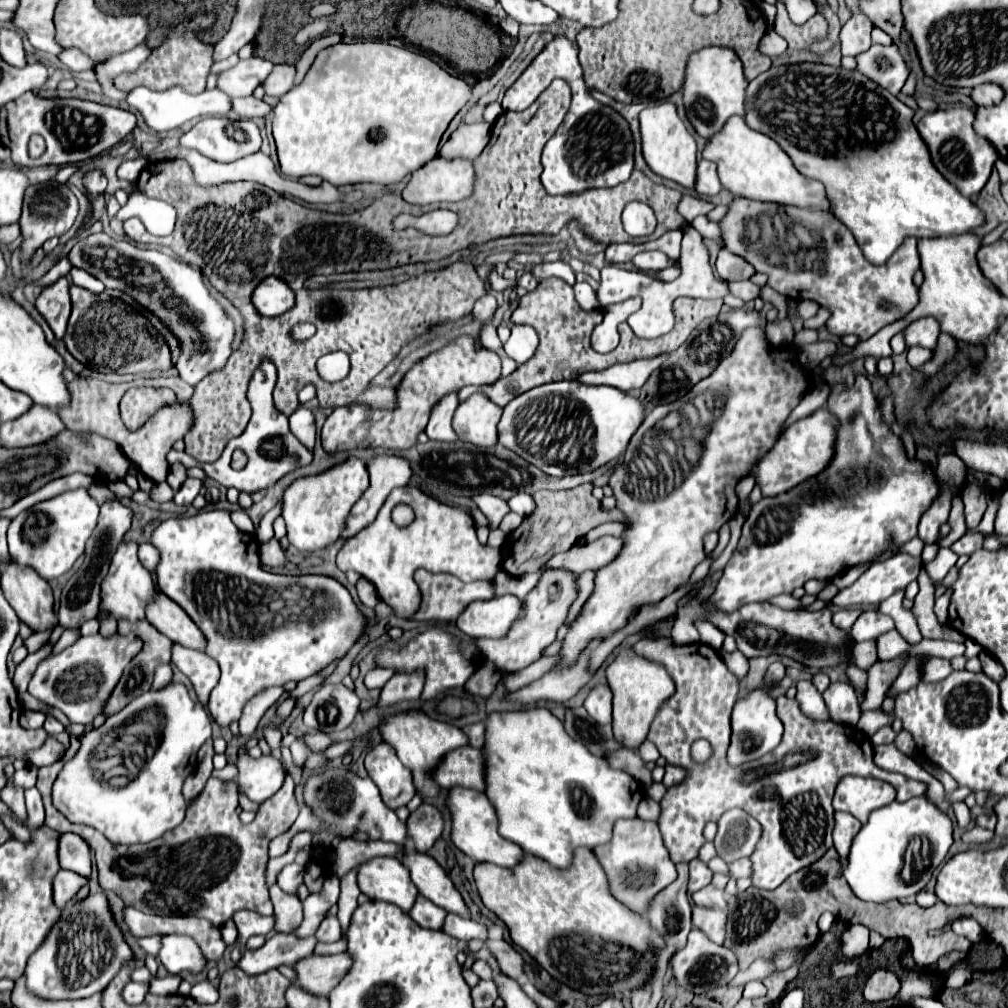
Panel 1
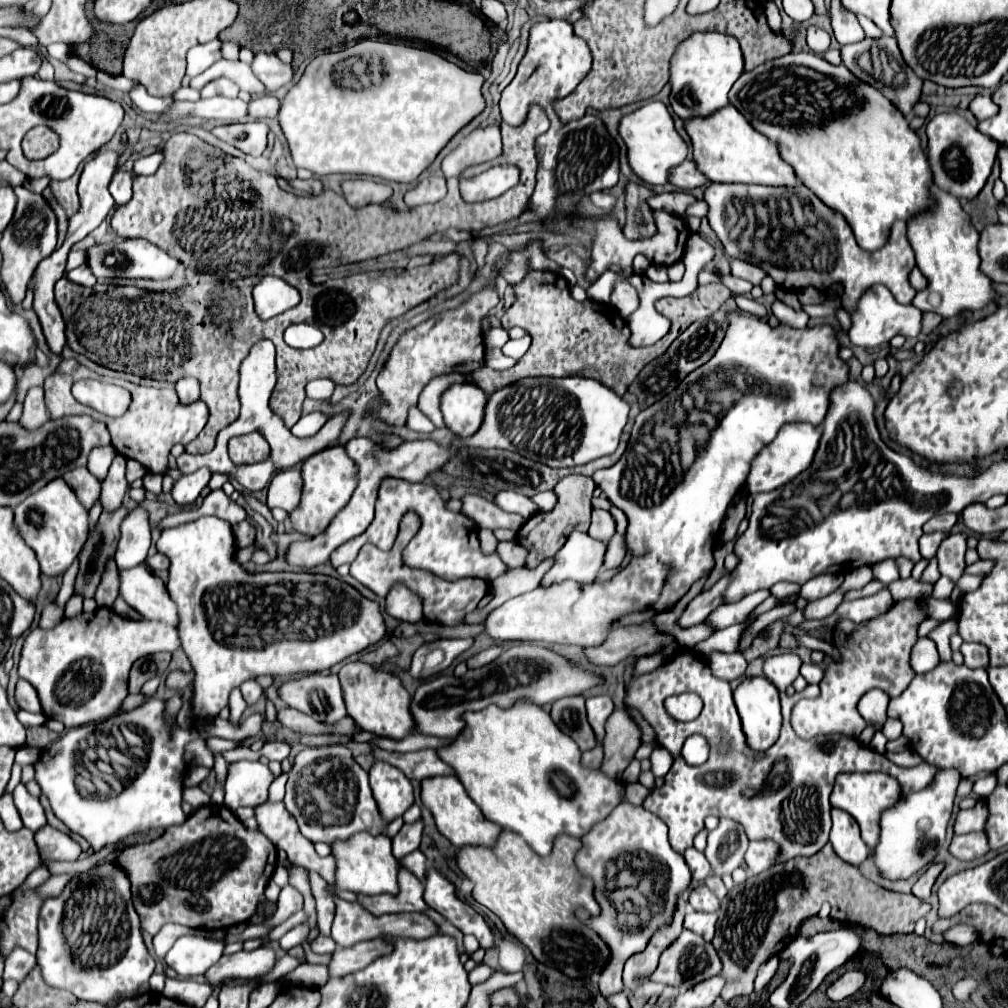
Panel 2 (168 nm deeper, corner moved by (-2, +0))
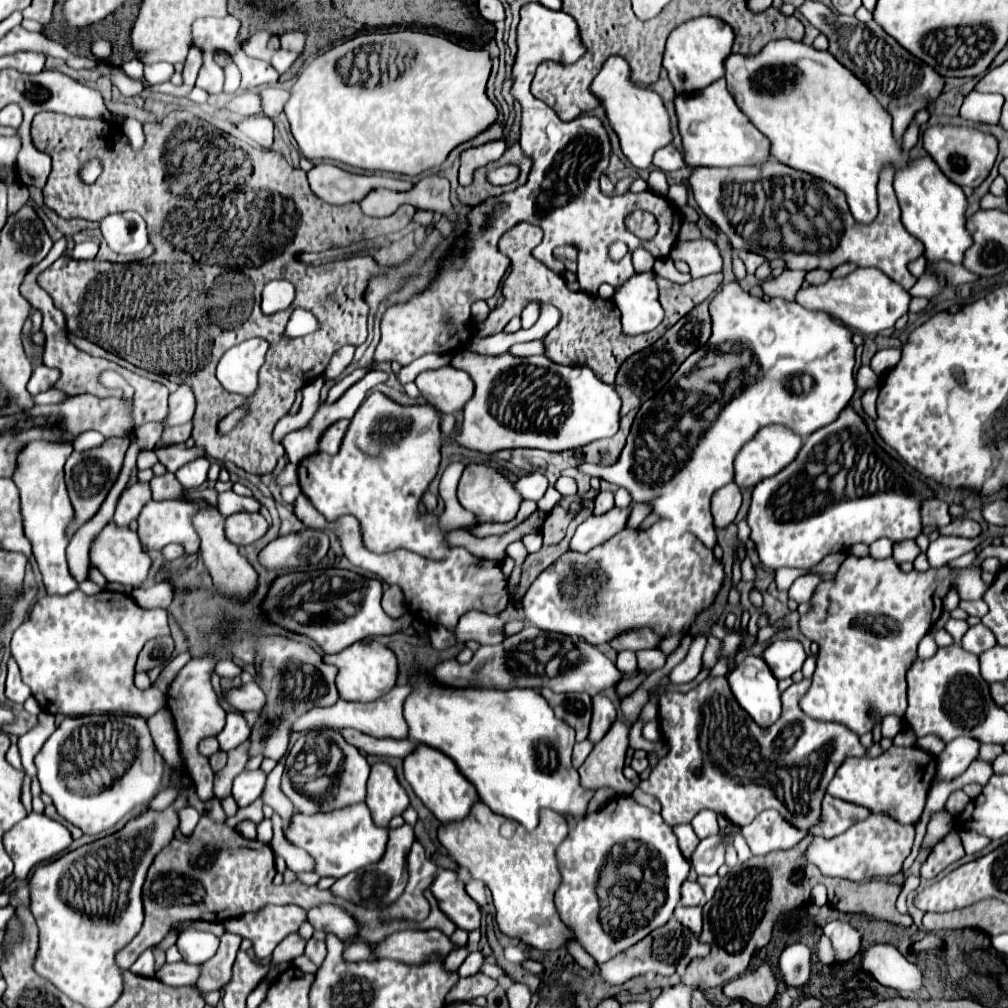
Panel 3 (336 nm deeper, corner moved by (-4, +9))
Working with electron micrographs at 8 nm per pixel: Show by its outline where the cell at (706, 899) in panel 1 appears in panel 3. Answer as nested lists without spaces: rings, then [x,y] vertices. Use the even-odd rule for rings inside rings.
[[[685,881],[685,885],[681,885],[681,905],[703,905],[703,897],[697,881]]]

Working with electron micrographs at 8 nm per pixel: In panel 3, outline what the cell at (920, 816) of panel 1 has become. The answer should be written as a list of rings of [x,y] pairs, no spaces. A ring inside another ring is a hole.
[[[957,737],[949,741],[949,745],[943,749],[943,753],[937,757],[937,775],[935,779],[955,779],[961,775],[971,761],[979,755],[979,741],[973,741],[971,737]]]

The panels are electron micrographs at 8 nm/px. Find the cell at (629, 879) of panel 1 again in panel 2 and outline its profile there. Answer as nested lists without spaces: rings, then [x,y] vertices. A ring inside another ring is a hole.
[[[621,802],[611,816],[607,816],[603,822],[597,822],[581,838],[581,842],[583,842],[583,848],[575,856],[575,864],[581,870],[581,874],[591,876],[595,880],[595,900],[601,906],[599,916],[585,916],[583,920],[611,948],[611,960],[599,976],[599,990],[605,998],[609,998],[617,992],[623,992],[621,972],[623,972],[625,960],[631,954],[641,952],[661,924],[671,922],[677,896],[691,884],[691,870],[685,864],[685,858],[671,848],[667,840],[667,824],[659,816],[647,812],[643,806],[633,806],[629,802]]]

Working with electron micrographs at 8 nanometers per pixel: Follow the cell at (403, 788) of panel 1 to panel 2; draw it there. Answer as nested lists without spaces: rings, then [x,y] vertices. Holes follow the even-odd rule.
[[[375,760],[375,764],[371,766],[369,784],[379,812],[387,822],[403,816],[403,812],[415,802],[413,786],[405,778],[405,774],[383,760]]]

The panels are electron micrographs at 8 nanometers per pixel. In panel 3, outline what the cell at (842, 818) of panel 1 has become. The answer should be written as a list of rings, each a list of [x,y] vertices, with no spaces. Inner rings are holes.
[[[825,795],[821,801],[821,821],[817,825],[813,825],[813,829],[809,829],[809,833],[831,839],[831,837],[845,833],[851,825],[867,819],[869,815],[871,815],[869,809],[865,809],[861,805],[853,805],[849,801]]]

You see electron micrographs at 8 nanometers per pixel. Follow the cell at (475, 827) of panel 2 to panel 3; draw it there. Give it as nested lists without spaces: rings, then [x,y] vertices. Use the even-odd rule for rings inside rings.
[[[421,745],[421,753],[413,753],[413,757],[405,757],[403,775],[407,783],[413,787],[415,795],[441,823],[465,819],[473,803],[479,799],[475,787],[457,771],[457,765],[453,763],[453,759],[449,759],[445,753],[429,745]]]

